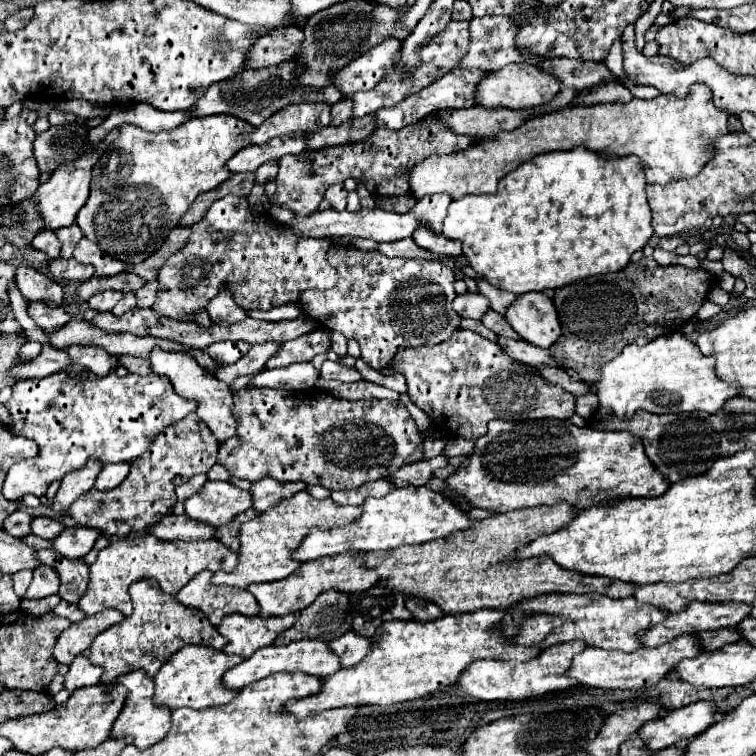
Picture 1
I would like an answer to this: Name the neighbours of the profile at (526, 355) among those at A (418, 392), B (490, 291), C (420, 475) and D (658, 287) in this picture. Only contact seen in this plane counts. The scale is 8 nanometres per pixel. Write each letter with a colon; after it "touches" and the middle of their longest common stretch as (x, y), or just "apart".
A: touches (512, 357)
B: apart
C: apart
D: touches (552, 357)

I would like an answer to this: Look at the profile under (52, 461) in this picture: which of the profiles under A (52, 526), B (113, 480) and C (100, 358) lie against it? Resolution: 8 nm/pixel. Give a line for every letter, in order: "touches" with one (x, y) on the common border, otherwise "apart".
A: apart
B: touches (117, 462)
C: touches (104, 375)

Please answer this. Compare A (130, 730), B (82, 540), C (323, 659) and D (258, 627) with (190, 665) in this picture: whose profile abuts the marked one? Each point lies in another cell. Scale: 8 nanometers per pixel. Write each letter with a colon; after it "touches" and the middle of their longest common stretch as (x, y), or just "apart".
A: touches (152, 698)
B: apart
C: touches (224, 673)
D: touches (231, 654)

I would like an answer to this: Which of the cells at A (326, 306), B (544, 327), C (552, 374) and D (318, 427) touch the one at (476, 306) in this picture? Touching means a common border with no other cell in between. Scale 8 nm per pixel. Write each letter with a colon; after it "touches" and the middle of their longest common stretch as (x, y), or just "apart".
A: touches (454, 309)
B: apart
C: apart
D: apart

